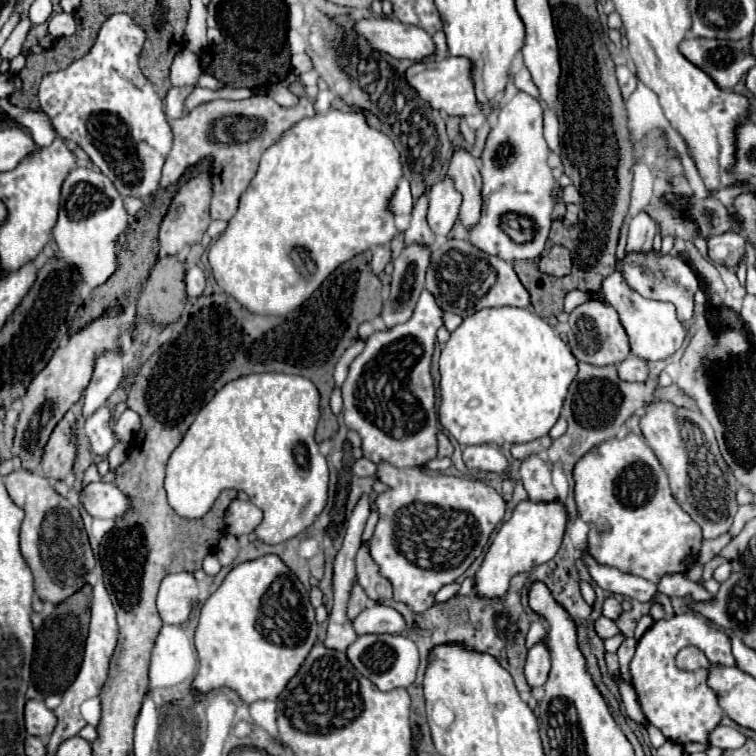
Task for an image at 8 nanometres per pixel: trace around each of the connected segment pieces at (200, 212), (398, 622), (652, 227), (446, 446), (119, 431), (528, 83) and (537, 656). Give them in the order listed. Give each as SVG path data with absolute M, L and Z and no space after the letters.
M200 173L198 177L190 179L188 183L184 183L178 189L168 213L164 215L164 221L160 225L160 235L158 235L160 249L166 255L178 255L184 247L192 247L192 245L198 245L202 241L202 235L210 225L210 215L208 215L210 197L212 197L212 187L210 187L208 173Z
M382 603L368 605L354 621L354 631L358 635L366 633L402 633L404 631L404 617Z
M638 213L630 221L630 233L628 233L628 251L650 251L652 239L656 233L656 223L648 213Z
M440 433L438 435L438 457L452 457L452 453L454 453L454 447L452 447L448 435Z
M124 411L122 417L114 423L114 433L116 433L116 439L122 441L122 443L130 443L136 433L140 429L140 417L134 413L134 411Z
M524 65L516 69L516 73L514 73L514 85L516 85L520 91L526 91L526 93L532 95L532 97L538 97L538 91L536 91L536 85L532 83L530 71L528 71Z
M536 643L526 657L526 667L524 667L524 675L526 681L532 689L538 689L546 683L550 673L550 655L548 649L544 647L544 643Z

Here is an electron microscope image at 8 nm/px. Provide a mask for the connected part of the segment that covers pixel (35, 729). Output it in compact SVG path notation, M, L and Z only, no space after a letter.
M36 699L26 701L24 719L26 719L28 735L36 735L40 739L48 739L58 723L56 715L42 701L36 701Z

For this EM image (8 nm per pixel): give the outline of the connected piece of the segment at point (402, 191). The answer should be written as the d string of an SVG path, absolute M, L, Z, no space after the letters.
M400 179L394 195L390 197L390 203L388 203L390 211L394 215L410 215L412 211L412 195L410 195L410 185L406 179Z

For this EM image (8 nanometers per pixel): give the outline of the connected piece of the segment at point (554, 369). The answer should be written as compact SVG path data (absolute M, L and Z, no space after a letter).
M524 307L480 309L452 333L440 355L440 423L460 445L514 445L544 437L558 421L578 361L558 331Z

